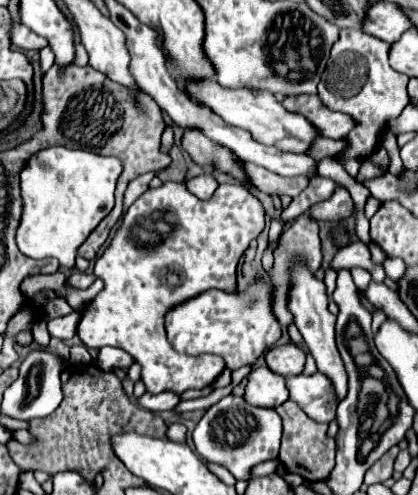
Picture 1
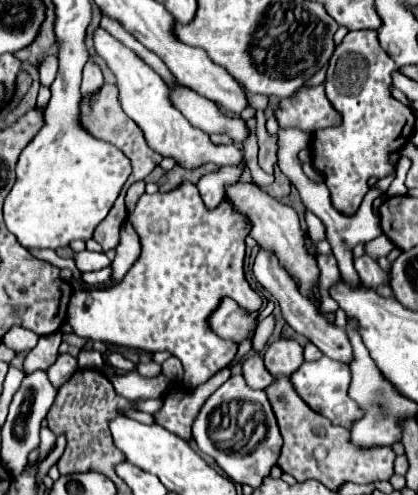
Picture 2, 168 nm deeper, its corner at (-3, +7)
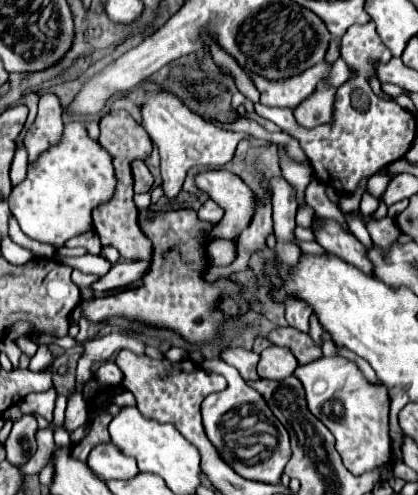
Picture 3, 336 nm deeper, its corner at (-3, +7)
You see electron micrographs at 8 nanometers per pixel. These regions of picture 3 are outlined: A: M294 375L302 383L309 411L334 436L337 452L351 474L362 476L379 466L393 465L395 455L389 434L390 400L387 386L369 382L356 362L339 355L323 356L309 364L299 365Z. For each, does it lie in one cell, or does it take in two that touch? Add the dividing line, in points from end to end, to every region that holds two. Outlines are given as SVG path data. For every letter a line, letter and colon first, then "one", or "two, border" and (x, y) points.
A: one

